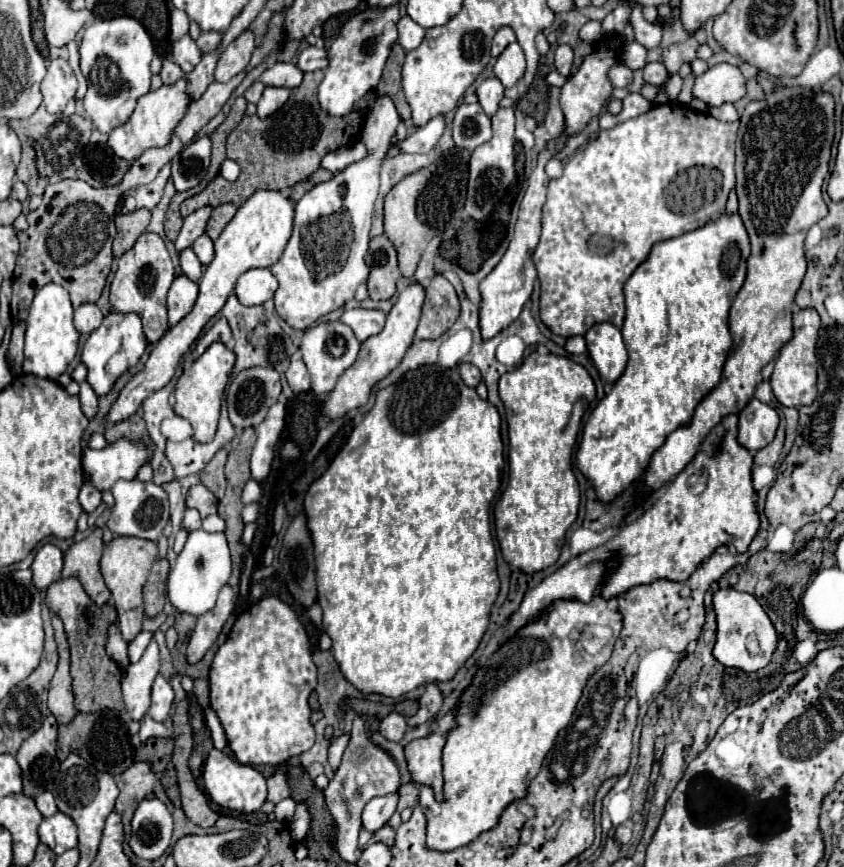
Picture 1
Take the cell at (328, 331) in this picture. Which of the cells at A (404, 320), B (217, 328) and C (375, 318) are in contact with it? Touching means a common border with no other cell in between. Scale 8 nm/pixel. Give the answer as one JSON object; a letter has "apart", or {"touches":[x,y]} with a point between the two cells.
{"A":{"touches":[345,370]},"B":"apart","C":{"touches":[351,329]}}

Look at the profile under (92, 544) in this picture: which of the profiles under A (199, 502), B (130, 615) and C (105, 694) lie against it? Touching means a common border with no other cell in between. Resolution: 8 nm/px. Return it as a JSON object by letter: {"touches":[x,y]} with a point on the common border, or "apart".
{"A":"apart","B":{"touches":[102,575]},"C":{"touches":[85,590]}}

